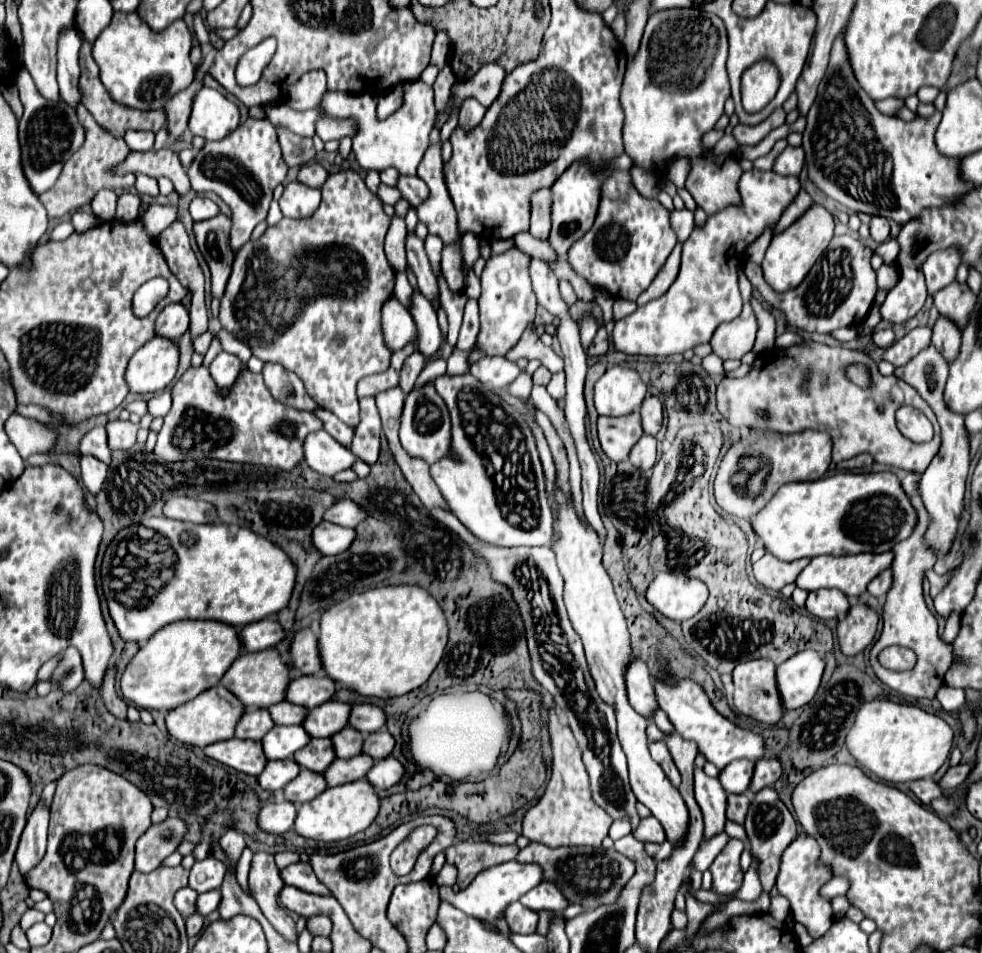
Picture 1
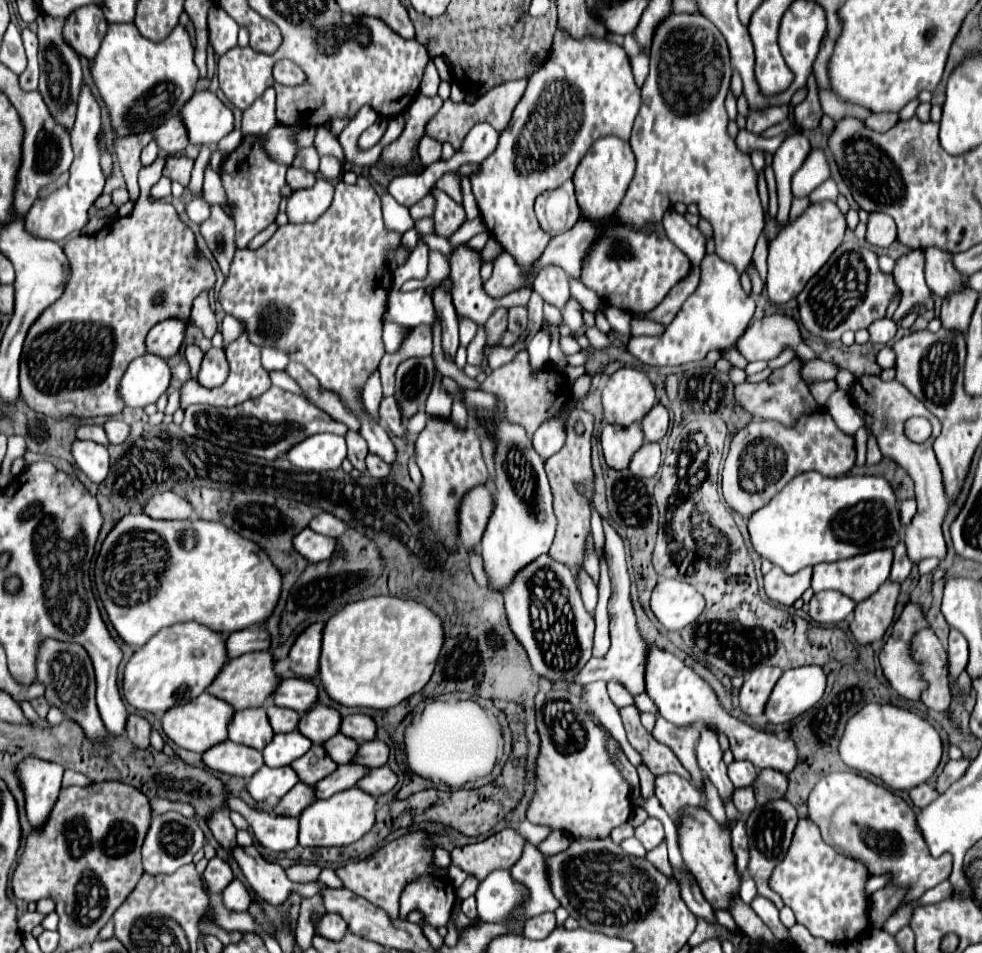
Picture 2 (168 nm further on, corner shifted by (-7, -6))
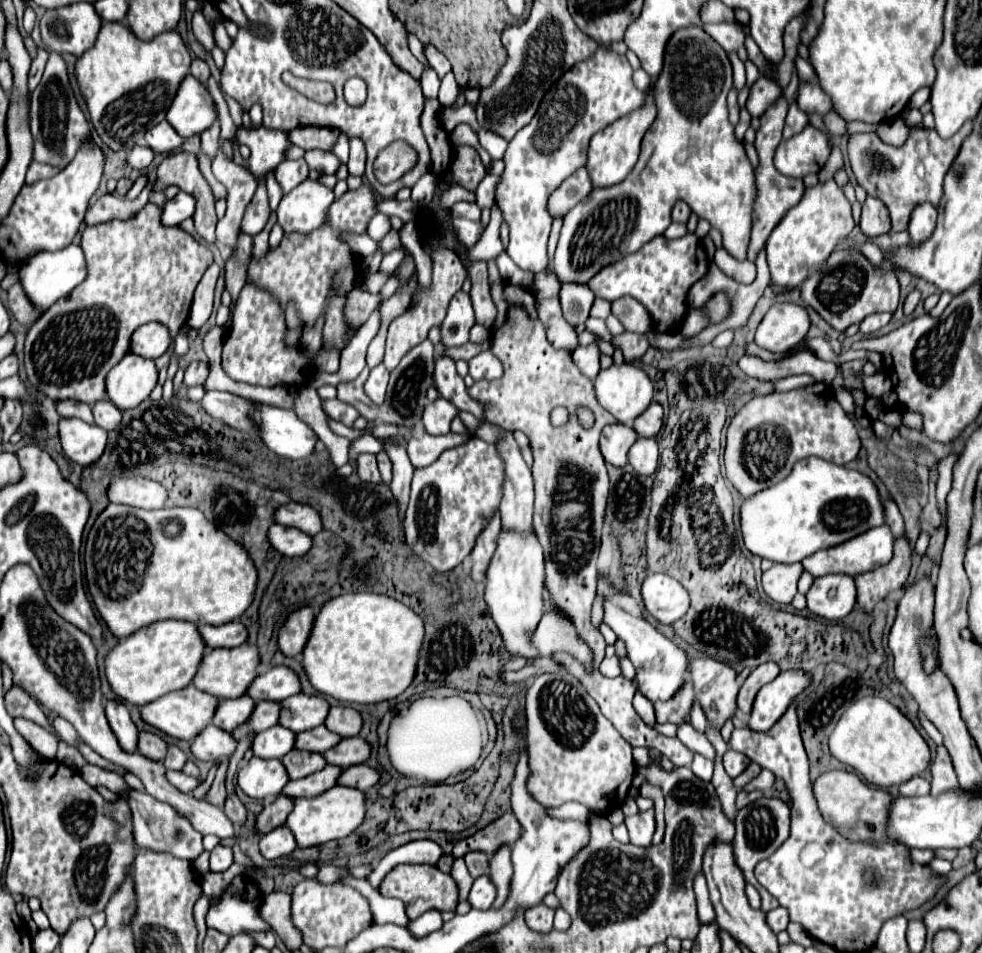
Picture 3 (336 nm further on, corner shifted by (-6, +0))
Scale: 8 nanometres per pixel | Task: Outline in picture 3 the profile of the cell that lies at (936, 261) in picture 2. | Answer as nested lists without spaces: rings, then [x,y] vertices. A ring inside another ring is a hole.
[[[923,203],[915,207],[911,221],[909,221],[909,235],[913,243],[925,243],[931,237],[931,231],[935,231],[935,219],[937,211],[933,205]]]

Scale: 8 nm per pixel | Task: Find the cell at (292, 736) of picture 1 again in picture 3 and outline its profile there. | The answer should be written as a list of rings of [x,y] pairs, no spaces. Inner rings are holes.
[[[283,725],[257,733],[253,741],[253,753],[263,759],[281,759],[291,749],[295,749],[295,733],[287,731]]]

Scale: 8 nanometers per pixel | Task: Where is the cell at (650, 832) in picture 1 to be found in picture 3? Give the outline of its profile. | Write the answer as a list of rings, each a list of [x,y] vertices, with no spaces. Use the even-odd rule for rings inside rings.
[[[653,809],[637,813],[633,817],[625,817],[625,825],[629,829],[629,837],[631,837],[633,845],[639,845],[639,847],[649,847],[651,845],[651,837],[655,833]]]

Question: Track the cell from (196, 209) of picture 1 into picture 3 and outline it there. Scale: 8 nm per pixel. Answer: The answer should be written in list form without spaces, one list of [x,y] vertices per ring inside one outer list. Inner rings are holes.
[[[179,191],[173,199],[167,201],[163,207],[163,225],[179,225],[181,221],[193,217],[195,213],[195,199],[183,191]]]

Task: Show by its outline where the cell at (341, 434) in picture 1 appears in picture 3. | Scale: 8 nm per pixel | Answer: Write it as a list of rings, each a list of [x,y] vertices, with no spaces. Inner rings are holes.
[[[361,453],[357,457],[357,471],[359,471],[359,477],[363,481],[371,481],[371,483],[381,483],[381,475],[377,471],[377,461],[375,461],[375,455],[369,455],[369,453]]]

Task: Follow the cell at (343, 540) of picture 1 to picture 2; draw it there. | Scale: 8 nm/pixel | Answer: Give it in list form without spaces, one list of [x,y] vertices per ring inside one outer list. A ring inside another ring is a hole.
[[[302,529],[292,539],[292,547],[308,563],[316,563],[316,561],[324,561],[324,557],[328,557],[328,553],[332,553],[332,539],[320,537],[318,533],[312,533],[312,529]]]

